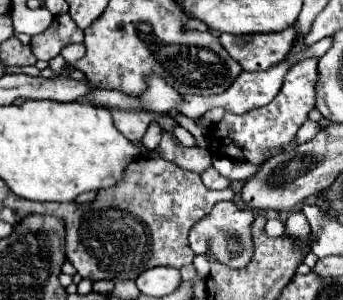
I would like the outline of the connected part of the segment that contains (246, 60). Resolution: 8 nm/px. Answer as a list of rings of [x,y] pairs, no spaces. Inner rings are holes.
[[[295,25],[275,33],[253,33],[253,35],[231,35],[221,33],[221,45],[227,53],[243,65],[245,71],[265,71],[287,59],[295,47],[297,29]]]

